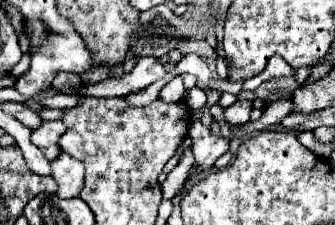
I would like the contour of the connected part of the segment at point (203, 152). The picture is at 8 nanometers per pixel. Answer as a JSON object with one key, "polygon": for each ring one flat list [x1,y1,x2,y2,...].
{"polygon":[[192,119,190,123,190,129,188,129,188,135,192,137,194,145,192,145,192,153,194,153,194,163,192,163,192,169,190,173,202,173,202,171,208,171,212,169,212,163,224,155,224,151,228,151,228,145,224,145,224,139,218,135,218,137,212,137,208,127,200,123,200,119]]}

